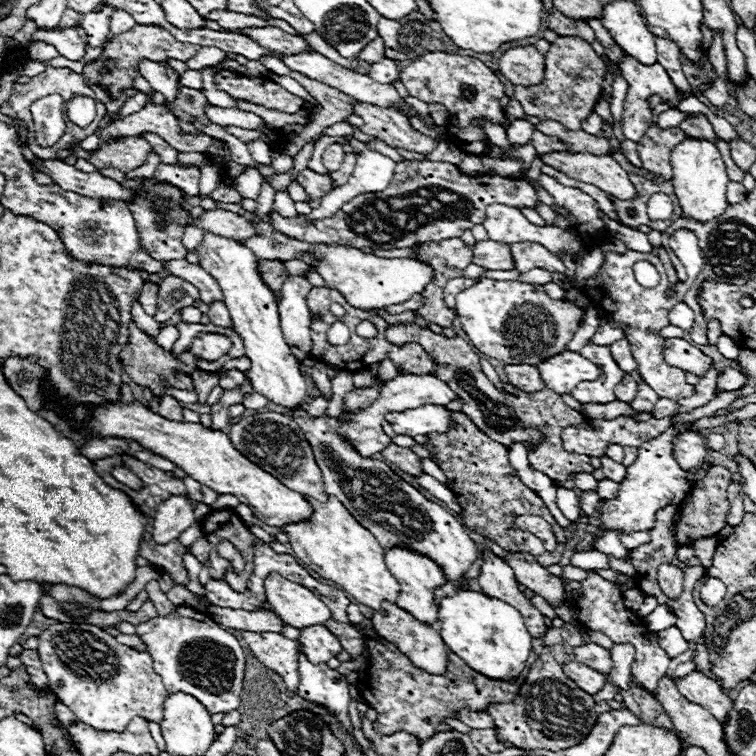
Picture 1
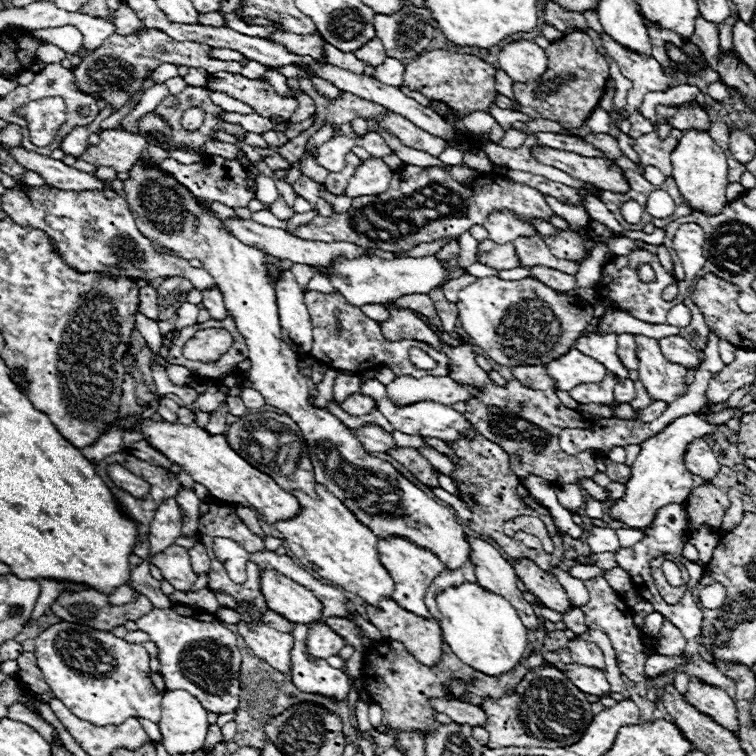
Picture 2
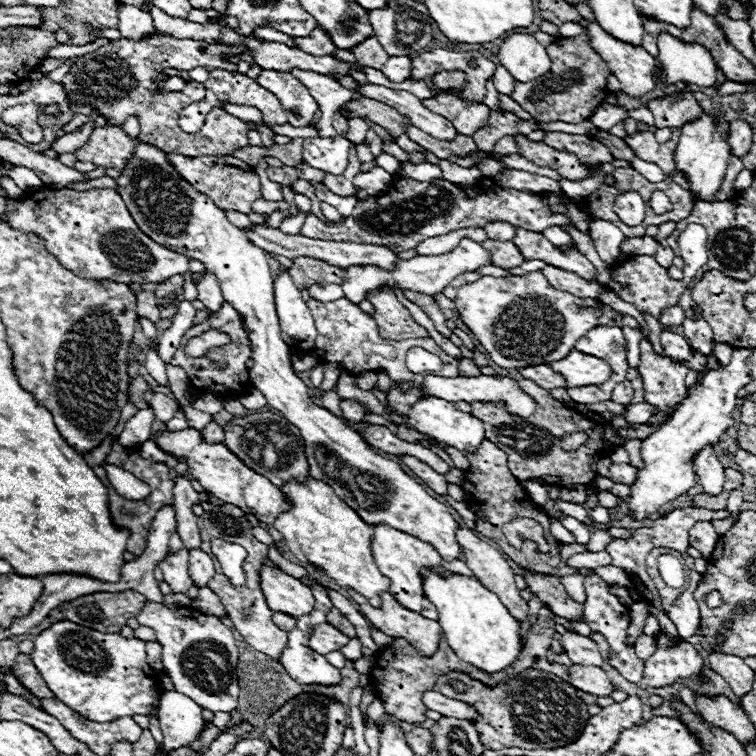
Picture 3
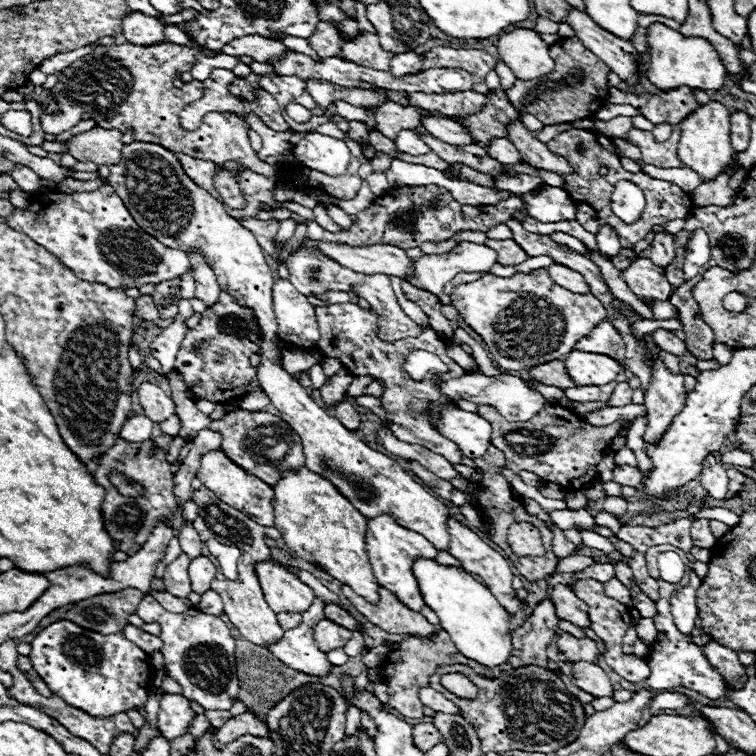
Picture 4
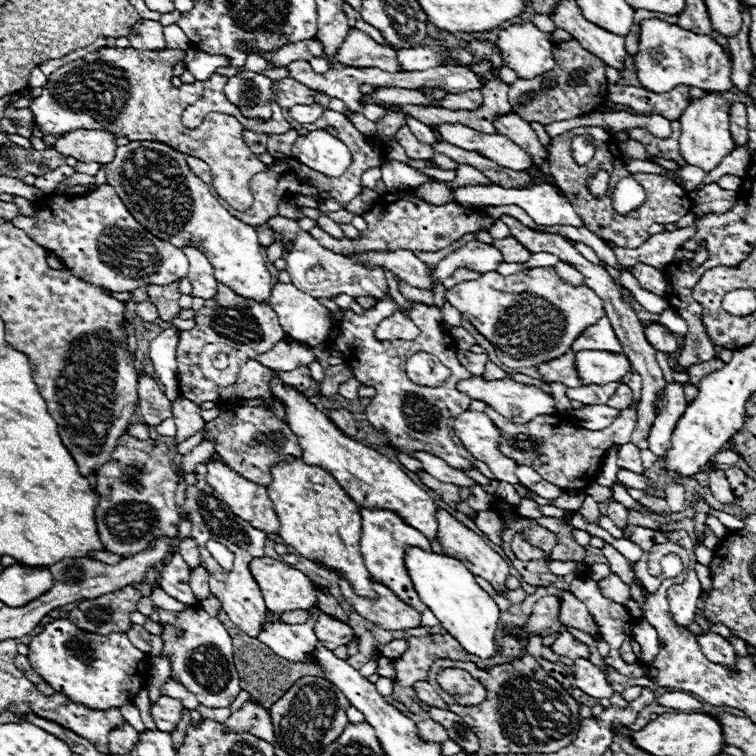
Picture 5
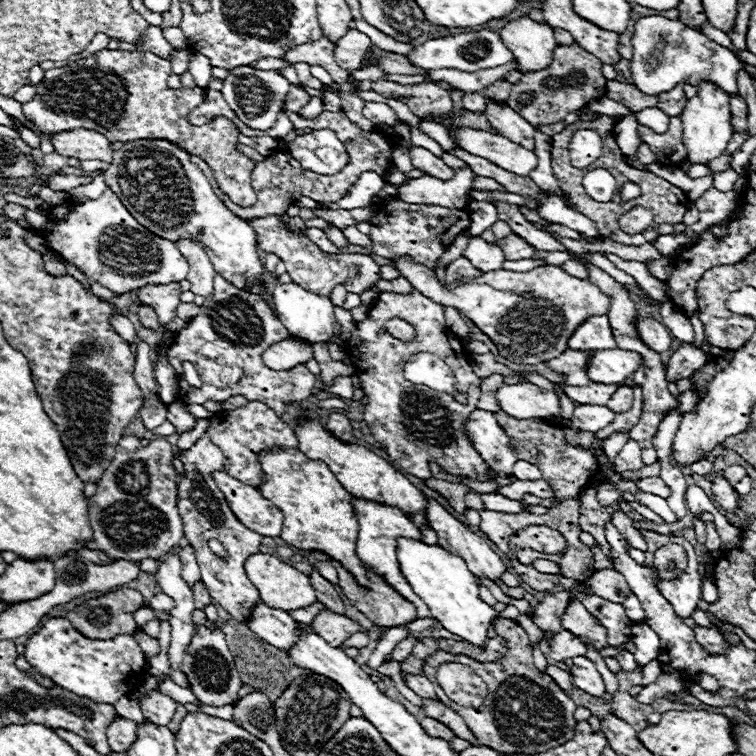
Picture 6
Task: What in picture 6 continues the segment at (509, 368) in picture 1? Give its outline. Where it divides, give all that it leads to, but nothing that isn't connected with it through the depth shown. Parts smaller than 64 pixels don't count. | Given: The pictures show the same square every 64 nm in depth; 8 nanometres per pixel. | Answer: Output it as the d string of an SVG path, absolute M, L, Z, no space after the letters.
M566 350L562 356L548 360L548 368L564 376L564 384L568 386L586 386L590 380L586 376L586 358L588 352L582 350Z

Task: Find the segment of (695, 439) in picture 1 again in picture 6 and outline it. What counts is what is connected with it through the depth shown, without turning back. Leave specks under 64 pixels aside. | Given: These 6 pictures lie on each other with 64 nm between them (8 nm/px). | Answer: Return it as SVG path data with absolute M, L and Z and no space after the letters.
M720 474L714 476L714 480L712 480L712 494L714 494L714 500L722 508L726 508L728 512L736 512L736 508L738 508L738 494L728 484L728 480L724 476L720 476Z

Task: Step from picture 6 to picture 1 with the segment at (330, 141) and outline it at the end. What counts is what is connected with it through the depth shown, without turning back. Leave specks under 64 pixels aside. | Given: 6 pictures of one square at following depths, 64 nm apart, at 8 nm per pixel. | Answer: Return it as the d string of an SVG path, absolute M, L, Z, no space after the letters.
M330 144L330 146L324 150L324 154L322 154L322 164L324 164L324 168L326 168L328 174L336 172L336 170L340 168L342 160L344 160L342 144Z

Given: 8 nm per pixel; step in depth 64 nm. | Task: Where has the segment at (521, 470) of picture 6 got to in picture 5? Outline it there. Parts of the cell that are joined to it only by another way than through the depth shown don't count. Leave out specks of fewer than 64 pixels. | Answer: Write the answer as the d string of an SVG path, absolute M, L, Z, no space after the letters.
M518 466L518 468L516 468L516 476L518 476L518 480L520 480L522 486L532 486L532 484L536 484L536 482L542 480L540 474L534 472L534 470L528 468L528 466Z

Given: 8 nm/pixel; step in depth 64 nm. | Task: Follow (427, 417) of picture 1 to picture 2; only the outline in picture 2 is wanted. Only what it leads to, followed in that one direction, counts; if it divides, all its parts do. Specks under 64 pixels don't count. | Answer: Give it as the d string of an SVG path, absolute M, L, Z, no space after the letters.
M376 378L360 380L360 390L366 392L368 396L374 396L376 398L378 410L392 424L392 428L398 430L398 432L412 434L412 436L432 436L432 438L438 438L438 440L452 442L452 440L458 438L458 434L470 432L474 428L460 412L452 410L452 406L444 406L444 404L438 404L438 402L418 402L418 404L412 404L412 406L406 406L406 408L392 406L392 402L386 398L386 386L380 384Z

